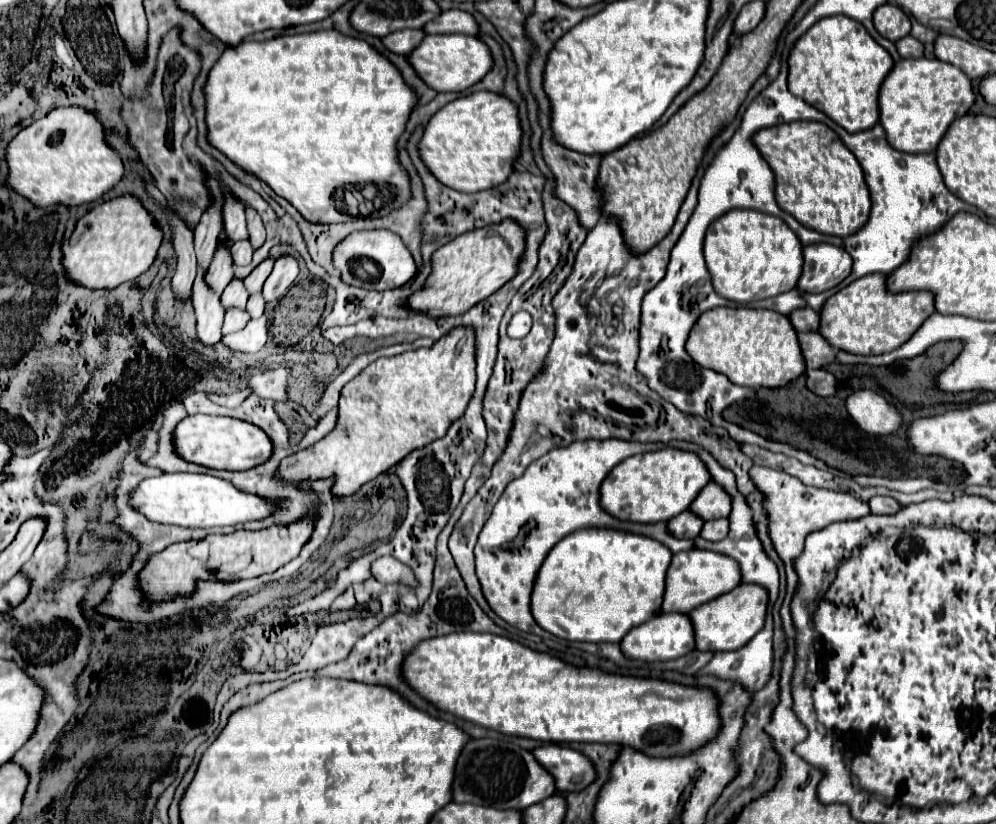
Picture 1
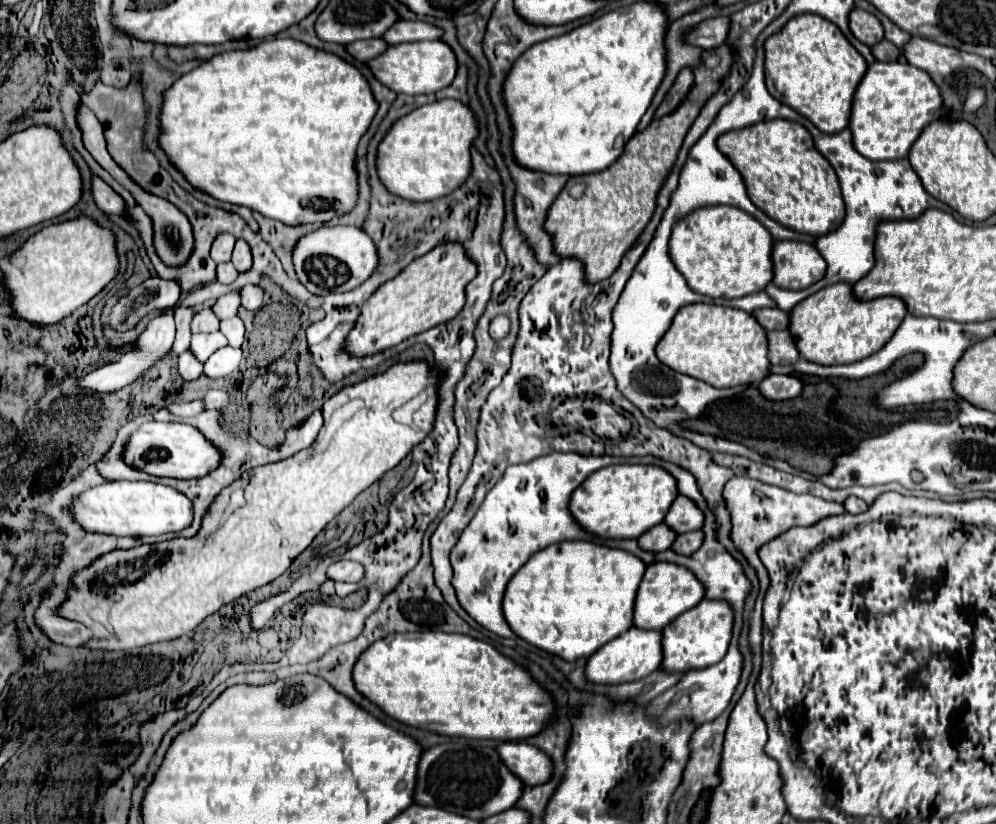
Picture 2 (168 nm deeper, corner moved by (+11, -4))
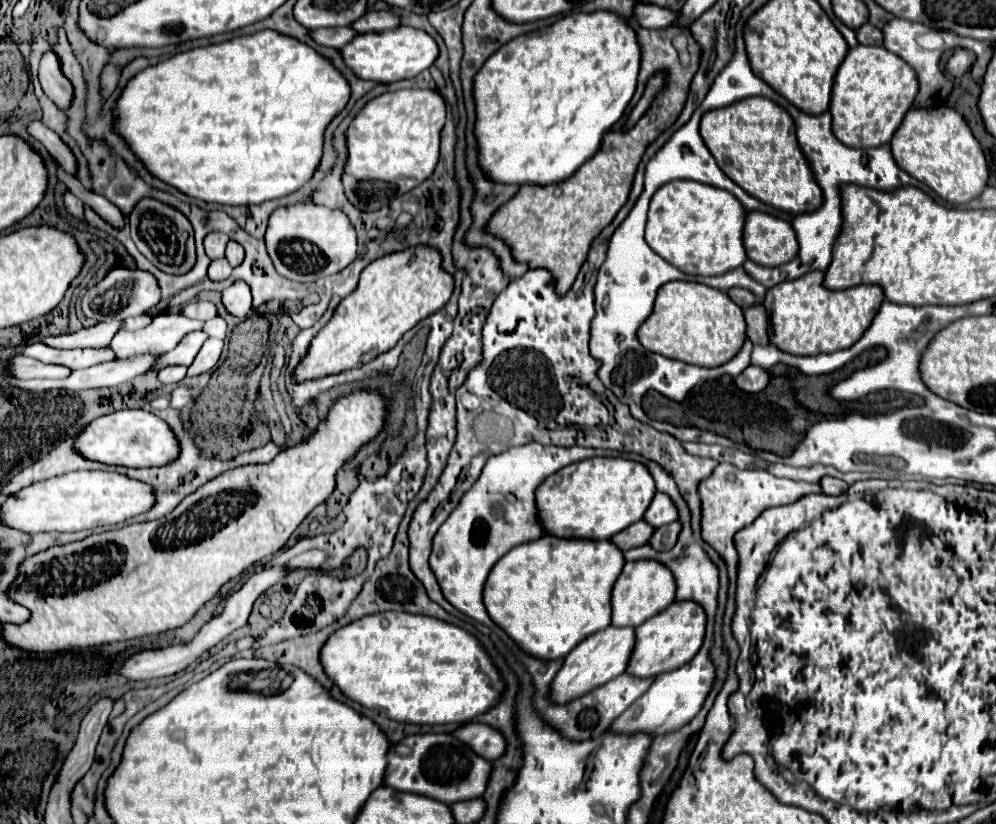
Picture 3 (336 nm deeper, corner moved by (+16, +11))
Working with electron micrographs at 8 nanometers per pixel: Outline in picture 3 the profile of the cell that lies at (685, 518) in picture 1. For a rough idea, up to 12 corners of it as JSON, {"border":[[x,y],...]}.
{"border":[[642,519],[616,533],[612,541],[626,551],[646,545],[654,533]]}

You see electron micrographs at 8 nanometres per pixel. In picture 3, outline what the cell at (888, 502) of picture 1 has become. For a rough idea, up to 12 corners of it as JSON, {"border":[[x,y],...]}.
{"border":[[822,477],[820,485],[826,495],[848,491],[848,483],[834,477]]}

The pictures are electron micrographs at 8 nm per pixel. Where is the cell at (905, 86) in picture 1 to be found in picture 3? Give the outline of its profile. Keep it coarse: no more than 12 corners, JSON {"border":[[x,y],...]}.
{"border":[[850,49],[834,77],[834,135],[886,145],[916,71],[888,49]]}

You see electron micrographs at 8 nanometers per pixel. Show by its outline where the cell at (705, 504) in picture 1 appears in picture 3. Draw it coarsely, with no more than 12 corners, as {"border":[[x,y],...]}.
{"border":[[656,493],[644,515],[652,527],[678,521],[678,509],[666,493]]}

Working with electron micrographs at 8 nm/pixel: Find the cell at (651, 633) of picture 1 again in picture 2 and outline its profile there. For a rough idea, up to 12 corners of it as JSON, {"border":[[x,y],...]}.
{"border":[[629,628],[589,656],[585,680],[635,682],[661,662],[661,634]]}

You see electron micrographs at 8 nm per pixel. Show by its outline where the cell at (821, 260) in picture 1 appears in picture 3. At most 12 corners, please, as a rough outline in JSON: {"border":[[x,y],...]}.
{"border":[[746,215],[748,259],[780,267],[798,257],[792,225]]}

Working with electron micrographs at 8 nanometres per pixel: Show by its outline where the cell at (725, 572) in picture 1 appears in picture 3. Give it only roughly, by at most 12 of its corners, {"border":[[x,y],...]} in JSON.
{"border":[[628,561],[612,591],[612,625],[638,627],[676,599],[672,571]]}

